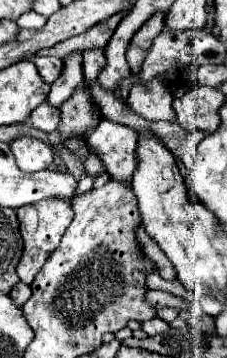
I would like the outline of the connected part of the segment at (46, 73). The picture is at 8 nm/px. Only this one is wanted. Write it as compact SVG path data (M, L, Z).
M33 55L33 57L29 57L29 61L37 67L39 75L41 75L43 81L49 83L49 85L57 79L57 75L59 75L61 69L63 69L63 61L57 59L57 57L37 57L37 55Z

